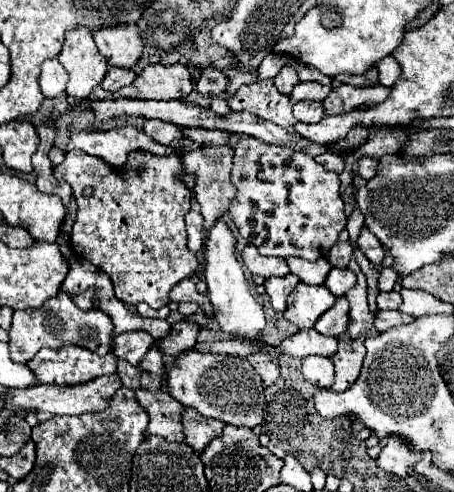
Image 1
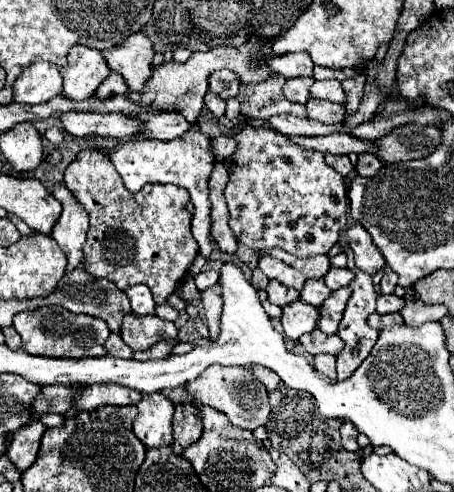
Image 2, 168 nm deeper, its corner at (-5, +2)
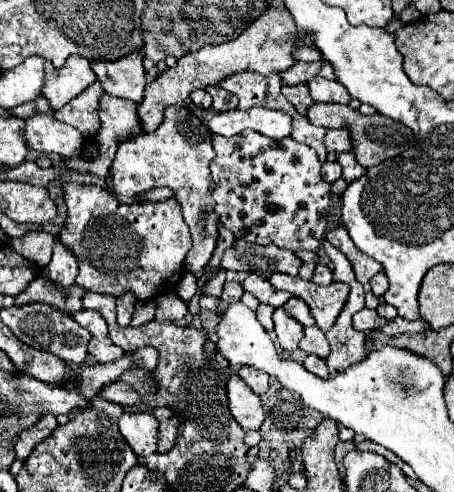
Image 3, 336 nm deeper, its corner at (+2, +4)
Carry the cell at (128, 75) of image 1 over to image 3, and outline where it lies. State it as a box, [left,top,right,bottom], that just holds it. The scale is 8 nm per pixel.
[56,81,104,139]

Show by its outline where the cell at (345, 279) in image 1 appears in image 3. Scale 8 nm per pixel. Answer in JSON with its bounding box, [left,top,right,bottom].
[312,263,334,285]

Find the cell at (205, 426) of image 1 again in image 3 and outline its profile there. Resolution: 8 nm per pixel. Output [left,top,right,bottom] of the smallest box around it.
[154,407,180,453]

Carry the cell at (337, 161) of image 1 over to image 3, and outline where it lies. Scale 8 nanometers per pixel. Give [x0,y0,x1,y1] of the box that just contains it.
[322,161,342,183]

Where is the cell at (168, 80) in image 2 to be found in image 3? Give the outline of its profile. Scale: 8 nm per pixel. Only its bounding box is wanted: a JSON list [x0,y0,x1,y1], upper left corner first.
[138,7,296,133]

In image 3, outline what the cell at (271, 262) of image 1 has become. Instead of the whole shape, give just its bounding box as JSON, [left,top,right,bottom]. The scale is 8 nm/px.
[268,273,350,333]

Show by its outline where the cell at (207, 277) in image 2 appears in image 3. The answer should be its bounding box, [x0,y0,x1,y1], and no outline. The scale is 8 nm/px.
[176,273,198,303]

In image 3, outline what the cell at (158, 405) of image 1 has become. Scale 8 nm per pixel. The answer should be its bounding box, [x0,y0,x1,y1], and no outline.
[120,411,158,457]

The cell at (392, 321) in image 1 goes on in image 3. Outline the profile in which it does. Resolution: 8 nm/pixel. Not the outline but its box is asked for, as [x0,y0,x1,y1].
[354,307,388,331]

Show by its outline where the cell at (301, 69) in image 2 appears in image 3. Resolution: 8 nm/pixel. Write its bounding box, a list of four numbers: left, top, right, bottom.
[292,47,320,61]

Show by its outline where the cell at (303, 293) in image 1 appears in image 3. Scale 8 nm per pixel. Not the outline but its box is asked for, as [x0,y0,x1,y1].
[274,307,304,351]

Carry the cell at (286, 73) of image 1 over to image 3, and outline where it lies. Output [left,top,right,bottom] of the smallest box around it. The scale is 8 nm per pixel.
[282,83,314,115]

